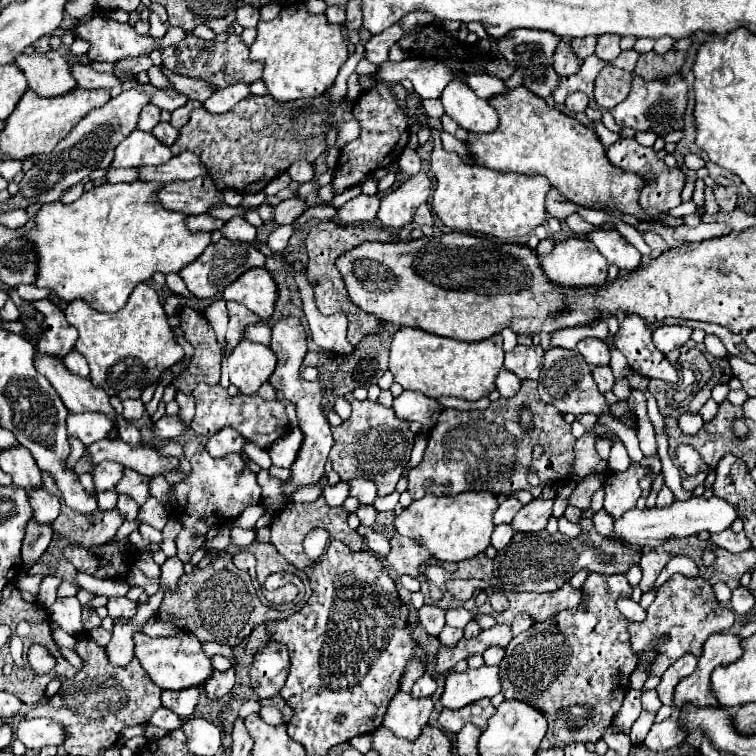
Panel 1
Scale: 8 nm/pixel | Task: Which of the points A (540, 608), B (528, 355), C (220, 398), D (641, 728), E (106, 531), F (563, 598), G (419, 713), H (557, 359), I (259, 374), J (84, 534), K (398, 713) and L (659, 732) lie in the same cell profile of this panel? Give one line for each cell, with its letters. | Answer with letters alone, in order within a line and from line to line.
A F
B
C
D
E J
G K
H
I
L

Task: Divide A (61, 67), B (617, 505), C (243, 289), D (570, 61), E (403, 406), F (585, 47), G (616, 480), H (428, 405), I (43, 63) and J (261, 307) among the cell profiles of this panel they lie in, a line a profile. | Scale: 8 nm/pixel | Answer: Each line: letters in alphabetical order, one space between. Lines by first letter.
A I
B G
C J
D
E H
F

